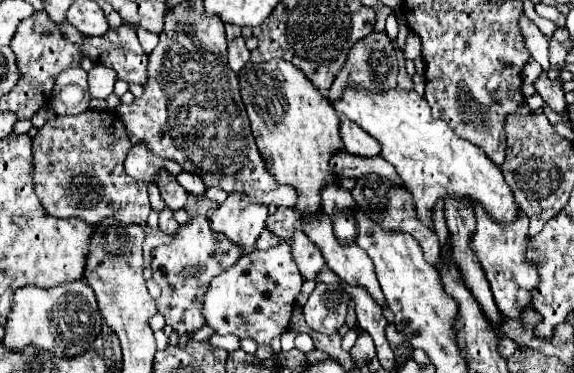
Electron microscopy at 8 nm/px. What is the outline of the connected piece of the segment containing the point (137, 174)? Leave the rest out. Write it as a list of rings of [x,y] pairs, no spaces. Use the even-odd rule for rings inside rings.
[[[142,143],[132,145],[124,167],[130,177],[140,179],[144,183],[156,181],[156,173],[160,169],[168,169],[172,175],[178,175],[182,171],[182,167],[178,167],[178,163],[174,163],[170,159],[158,159],[158,155],[150,155],[150,151],[146,151],[146,147],[142,147]]]

